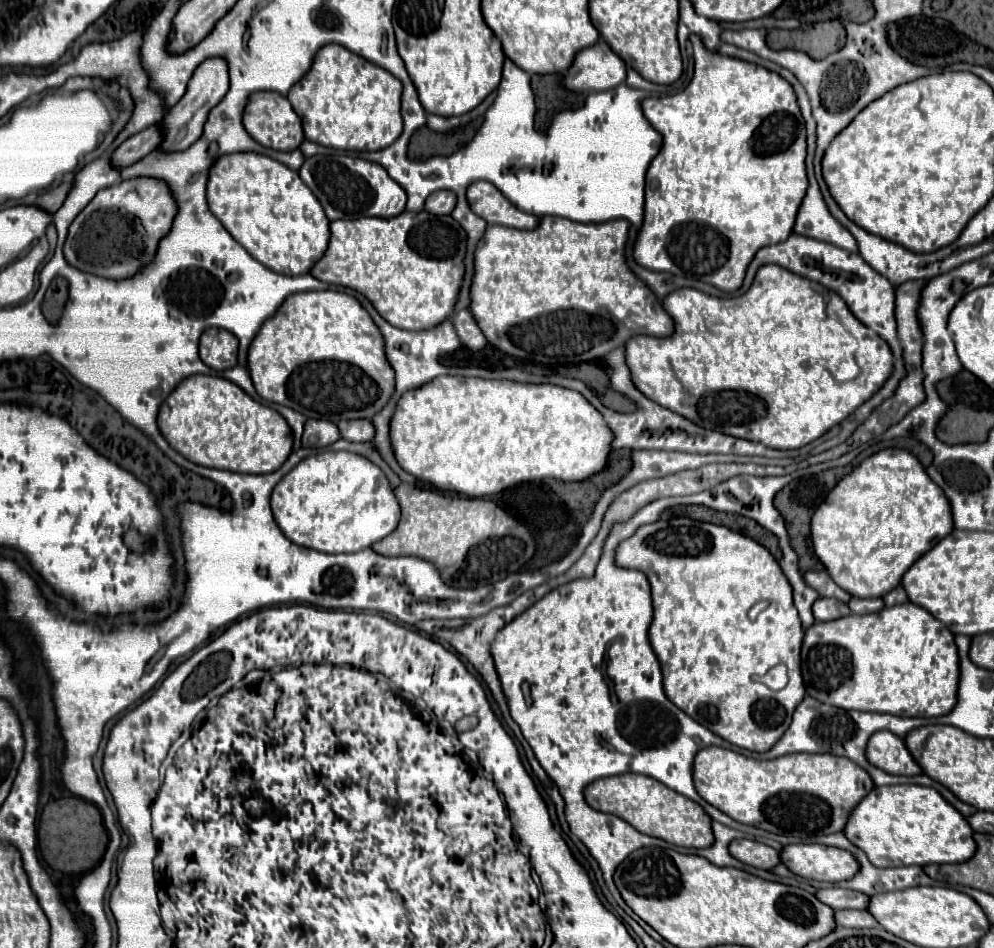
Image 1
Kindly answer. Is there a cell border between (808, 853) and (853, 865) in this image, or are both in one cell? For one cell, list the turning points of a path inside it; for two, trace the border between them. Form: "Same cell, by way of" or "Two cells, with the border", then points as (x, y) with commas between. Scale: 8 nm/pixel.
Same cell, by way of (821, 855), (838, 871)

